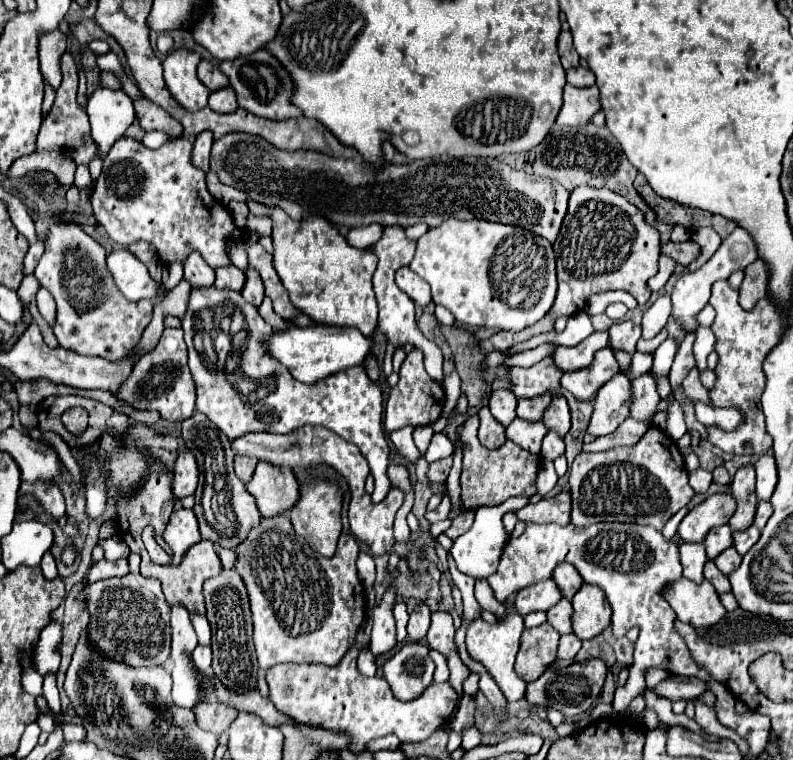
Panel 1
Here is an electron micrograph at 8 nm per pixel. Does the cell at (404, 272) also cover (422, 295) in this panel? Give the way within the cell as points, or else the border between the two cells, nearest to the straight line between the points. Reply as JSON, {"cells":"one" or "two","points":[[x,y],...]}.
{"cells":"one","points":[[412,284]]}

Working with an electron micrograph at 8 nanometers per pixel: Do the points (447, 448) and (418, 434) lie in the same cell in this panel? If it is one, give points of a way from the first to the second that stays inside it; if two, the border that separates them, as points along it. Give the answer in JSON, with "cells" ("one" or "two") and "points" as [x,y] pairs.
{"cells":"two","points":[[423,454],[427,450],[427,447],[429,446],[429,443],[431,442],[434,433]]}

